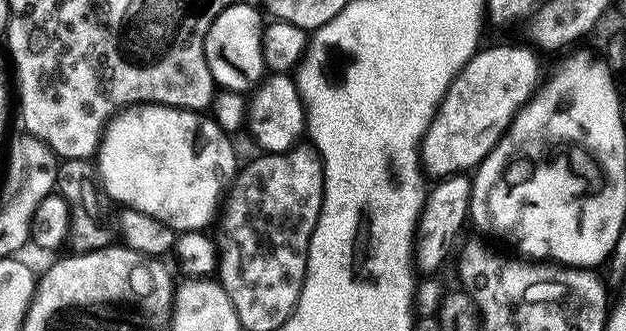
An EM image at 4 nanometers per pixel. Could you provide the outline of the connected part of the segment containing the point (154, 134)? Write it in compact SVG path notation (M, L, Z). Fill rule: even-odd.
M158 103L126 107L105 128L95 156L95 171L104 194L106 191L115 202L122 203L122 208L147 213L178 233L205 231L216 215L218 218L223 196L239 170L237 151L229 139L216 119L200 111L160 107Z

